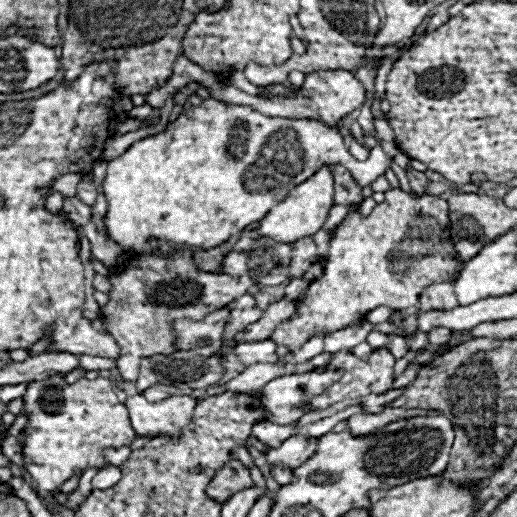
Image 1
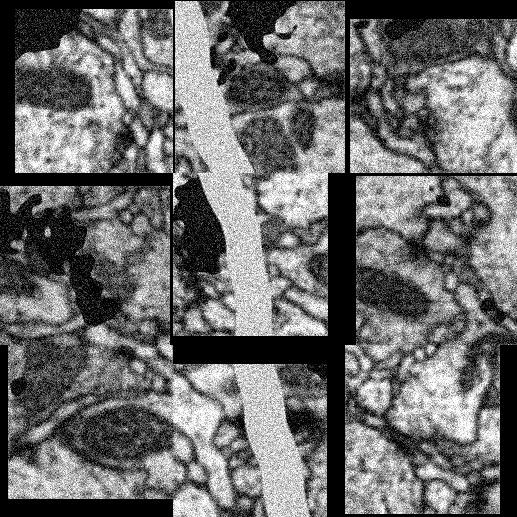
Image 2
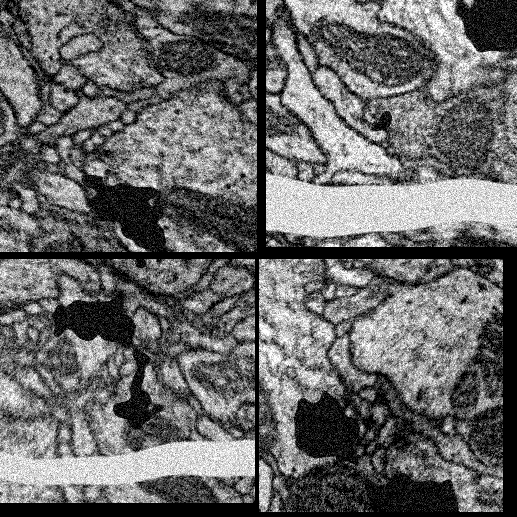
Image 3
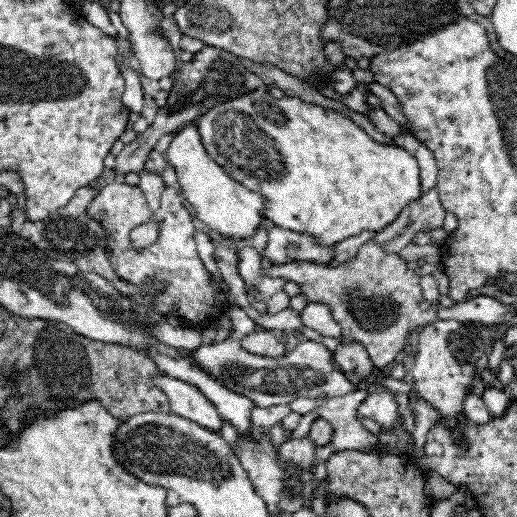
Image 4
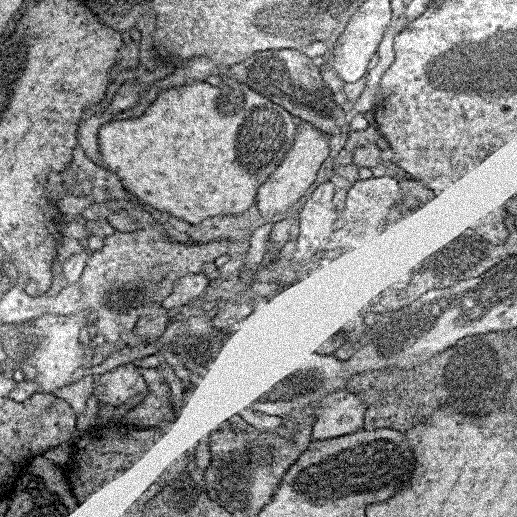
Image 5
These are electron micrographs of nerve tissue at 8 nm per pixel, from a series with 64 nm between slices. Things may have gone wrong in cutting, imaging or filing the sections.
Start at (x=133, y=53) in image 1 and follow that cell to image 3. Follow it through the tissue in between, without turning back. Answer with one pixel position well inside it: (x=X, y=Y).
(x=342, y=505)

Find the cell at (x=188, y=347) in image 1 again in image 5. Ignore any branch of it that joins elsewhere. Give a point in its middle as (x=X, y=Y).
(x=189, y=287)

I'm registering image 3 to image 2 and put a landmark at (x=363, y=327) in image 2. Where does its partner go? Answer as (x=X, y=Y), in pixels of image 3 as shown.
(x=197, y=419)

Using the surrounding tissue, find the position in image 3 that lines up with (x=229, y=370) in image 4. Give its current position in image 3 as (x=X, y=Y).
(x=306, y=140)

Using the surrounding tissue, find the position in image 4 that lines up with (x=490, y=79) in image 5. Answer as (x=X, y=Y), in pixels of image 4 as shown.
(x=22, y=92)

